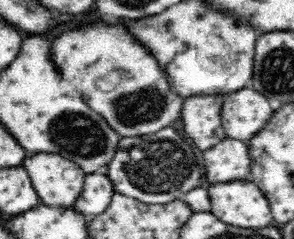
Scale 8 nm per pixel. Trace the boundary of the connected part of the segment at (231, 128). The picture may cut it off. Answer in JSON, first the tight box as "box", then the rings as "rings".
{"box":[222,88,273,143],"rings":[[[243,88],[225,95],[222,126],[227,138],[247,143],[265,127],[273,109],[269,101],[254,88]]]}

